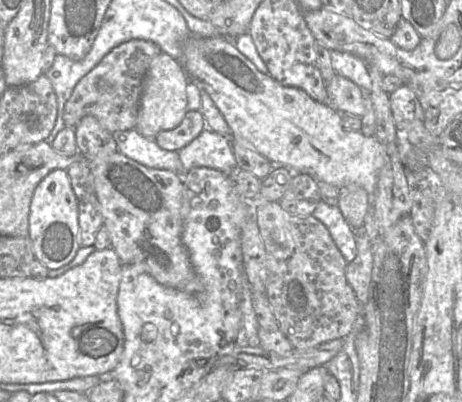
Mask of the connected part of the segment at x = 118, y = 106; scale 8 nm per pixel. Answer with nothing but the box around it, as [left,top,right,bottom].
[63,39,161,133]

